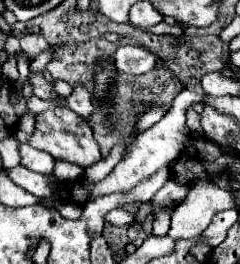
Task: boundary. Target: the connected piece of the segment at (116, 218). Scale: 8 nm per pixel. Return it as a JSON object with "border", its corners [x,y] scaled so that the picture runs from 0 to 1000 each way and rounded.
{"border":[[[458,795],[442,811],[442,848],[458,848],[458,856],[525,856],[525,848],[542,848],[542,811],[517,803],[517,795]]]}

